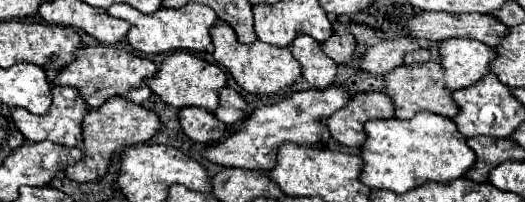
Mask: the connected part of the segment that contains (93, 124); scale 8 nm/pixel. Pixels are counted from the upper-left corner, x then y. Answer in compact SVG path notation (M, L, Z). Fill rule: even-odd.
M114 97L114 99L106 101L102 107L90 109L86 113L86 117L82 121L84 157L78 163L66 167L64 175L72 181L94 181L106 173L110 159L116 153L124 151L130 145L138 145L138 143L148 141L158 129L160 129L160 119L152 111L148 111L140 105L134 105L130 101L122 101L122 97Z

